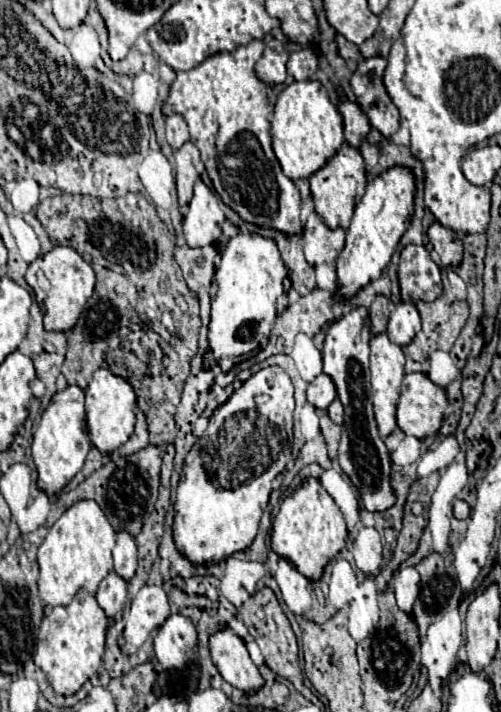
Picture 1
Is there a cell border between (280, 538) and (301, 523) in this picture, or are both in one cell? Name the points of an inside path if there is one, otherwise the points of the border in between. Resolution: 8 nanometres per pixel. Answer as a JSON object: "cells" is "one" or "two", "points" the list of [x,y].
{"cells":"one","points":[[294,518]]}

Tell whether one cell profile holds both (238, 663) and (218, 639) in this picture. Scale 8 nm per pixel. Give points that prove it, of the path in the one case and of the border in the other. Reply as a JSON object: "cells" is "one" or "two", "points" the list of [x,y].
{"cells":"one","points":[[229,648]]}

